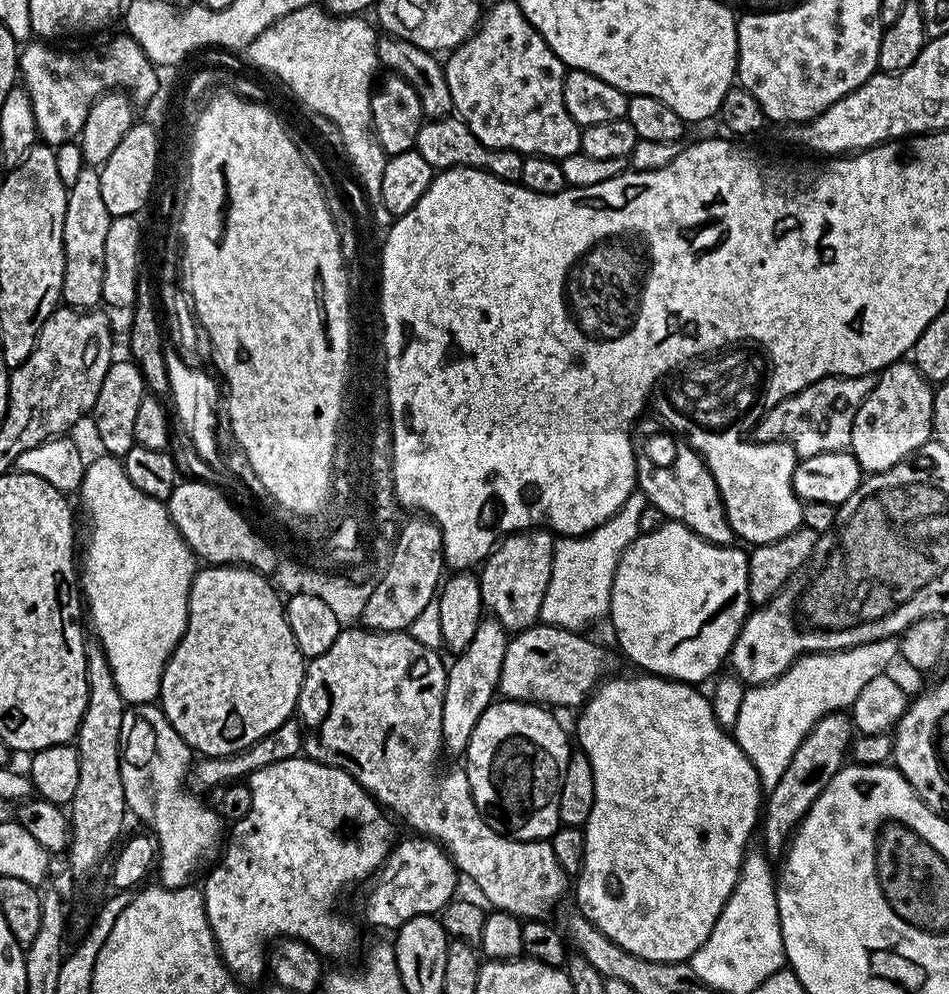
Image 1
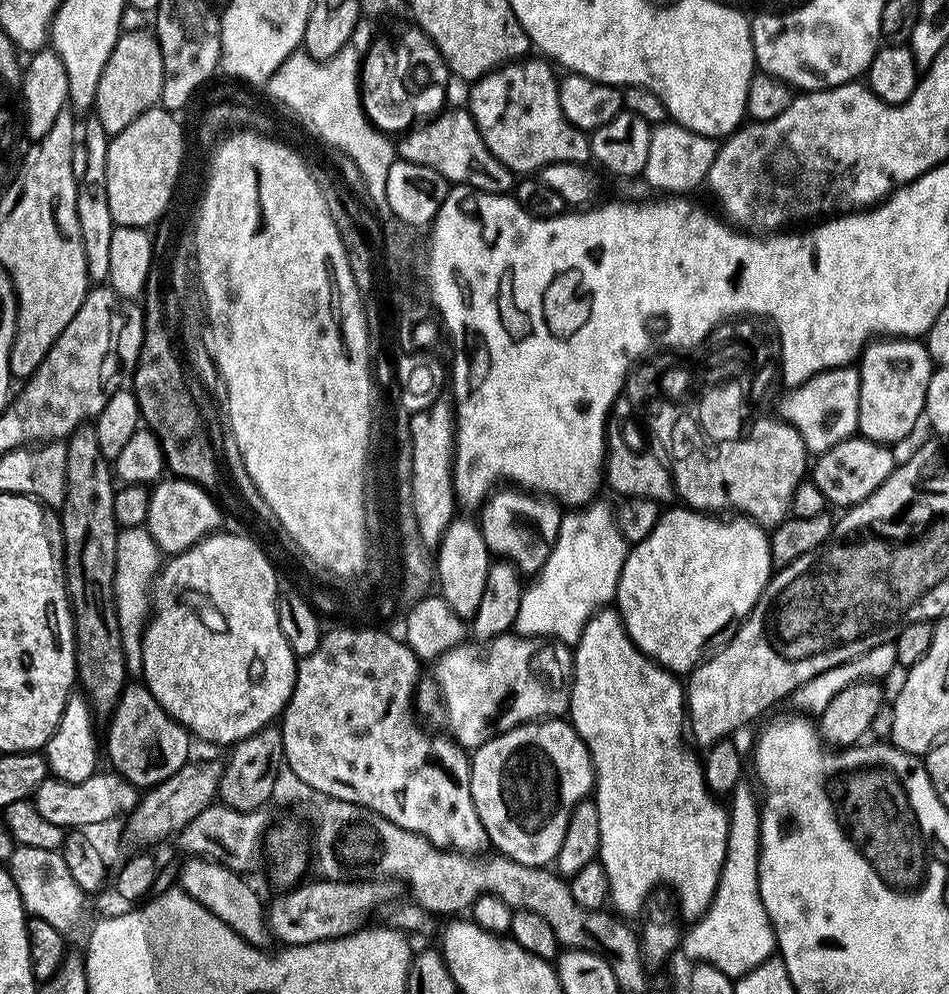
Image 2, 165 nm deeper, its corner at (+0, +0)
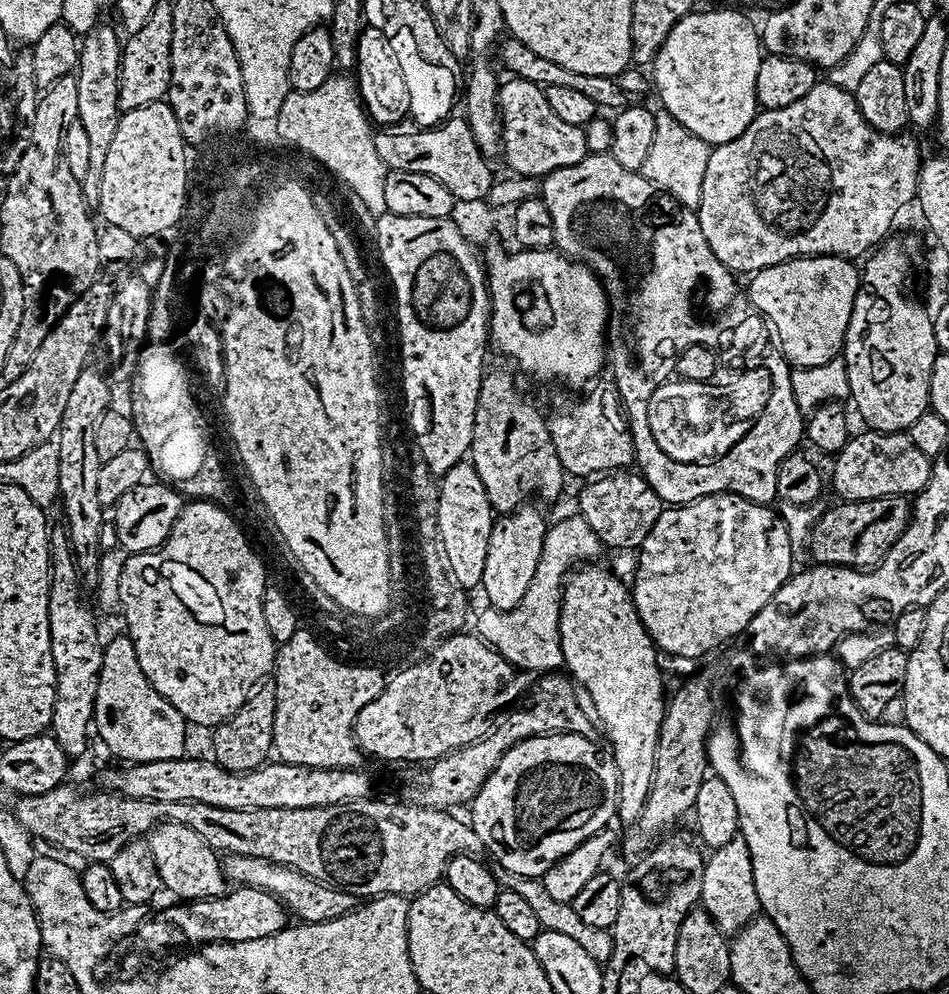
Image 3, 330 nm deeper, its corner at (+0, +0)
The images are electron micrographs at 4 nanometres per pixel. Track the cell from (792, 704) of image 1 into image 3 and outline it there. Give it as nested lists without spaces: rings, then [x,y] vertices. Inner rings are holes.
[[[738,834],[726,846],[715,849],[707,857],[702,874],[700,904],[720,928],[720,931],[725,934],[741,932],[749,922],[761,915],[758,890],[754,886],[754,870],[750,862],[750,850],[746,846],[743,836]]]

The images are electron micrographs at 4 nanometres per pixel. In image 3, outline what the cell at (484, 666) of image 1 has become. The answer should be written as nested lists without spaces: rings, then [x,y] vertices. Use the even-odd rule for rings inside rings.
[[[525,506],[501,515],[492,525],[486,550],[486,566],[482,570],[482,593],[499,612],[508,612],[522,602],[542,554],[546,521],[538,509]]]

